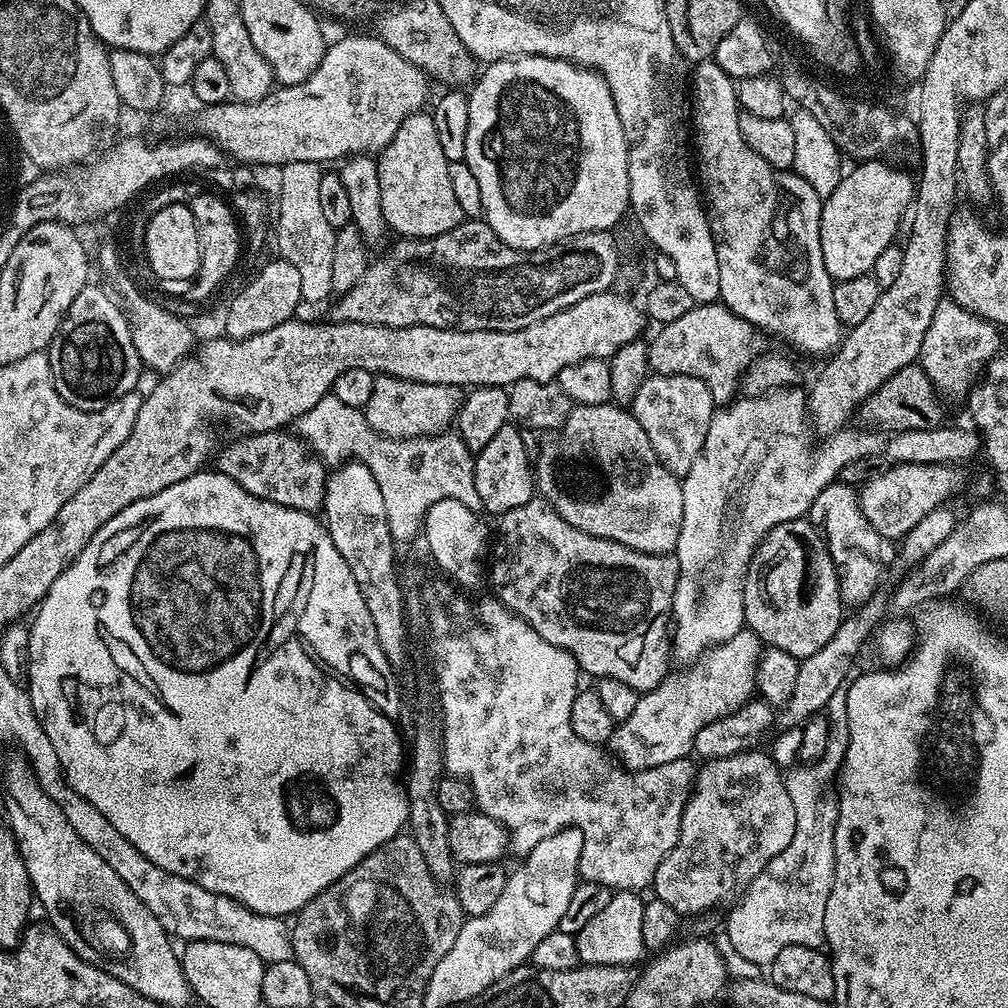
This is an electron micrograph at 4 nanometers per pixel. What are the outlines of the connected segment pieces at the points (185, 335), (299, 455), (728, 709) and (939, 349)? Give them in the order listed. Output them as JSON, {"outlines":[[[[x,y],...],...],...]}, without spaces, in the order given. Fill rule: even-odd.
{"outlines":[[[[120,278],[115,281],[115,291],[118,294],[126,294],[122,301],[123,307],[127,309],[128,329],[132,331],[134,350],[138,354],[141,365],[145,369],[153,368],[159,374],[167,374],[176,365],[187,360],[193,351],[192,328],[189,321],[182,316],[176,316],[164,308],[163,303],[147,300],[130,281]]],[[[288,430],[253,431],[252,436],[230,441],[224,449],[219,449],[214,460],[215,471],[226,474],[238,482],[242,490],[258,498],[266,498],[270,502],[278,502],[278,506],[294,510],[319,513],[324,507],[329,469],[299,435],[291,436],[290,433]]],[[[741,630],[726,642],[708,649],[691,664],[681,667],[681,672],[673,671],[665,676],[657,688],[641,695],[630,718],[613,727],[611,755],[629,771],[685,759],[693,751],[696,735],[702,726],[729,716],[753,699],[757,691],[756,668],[760,665],[761,655],[760,637],[751,630]]],[[[941,299],[934,310],[930,330],[926,330],[926,338],[922,338],[919,367],[923,368],[925,376],[941,397],[949,396],[952,400],[960,400],[964,395],[967,397],[973,385],[981,379],[988,361],[1001,351],[1000,332],[997,325],[963,308],[955,300]]]]}

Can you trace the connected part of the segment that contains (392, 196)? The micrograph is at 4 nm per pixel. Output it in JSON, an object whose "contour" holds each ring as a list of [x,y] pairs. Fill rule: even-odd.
{"contour":[[[421,110],[410,114],[398,126],[398,134],[383,150],[378,153],[376,169],[378,170],[378,186],[382,186],[382,214],[385,225],[392,228],[404,238],[419,238],[421,236],[437,236],[446,234],[446,230],[454,230],[465,219],[462,206],[458,206],[454,198],[454,189],[450,187],[449,160],[442,154],[442,145],[438,143],[438,130],[434,126],[431,115]]]}

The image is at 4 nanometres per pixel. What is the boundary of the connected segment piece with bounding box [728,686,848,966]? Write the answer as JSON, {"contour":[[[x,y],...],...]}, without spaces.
{"contour":[[[842,687],[834,691],[834,696],[827,704],[826,715],[832,729],[828,732],[826,747],[819,760],[807,766],[796,766],[787,773],[786,783],[790,790],[790,802],[796,800],[796,829],[794,838],[790,838],[790,846],[782,850],[754,878],[754,882],[735,901],[736,909],[728,916],[728,940],[732,948],[744,960],[752,964],[771,966],[774,958],[778,958],[786,946],[810,946],[820,948],[825,943],[824,919],[826,918],[826,898],[830,898],[830,886],[834,886],[834,830],[838,822],[840,798],[838,792],[820,792],[820,788],[828,788],[828,784],[838,784],[838,773],[844,763],[844,749],[848,747],[848,689]]]}

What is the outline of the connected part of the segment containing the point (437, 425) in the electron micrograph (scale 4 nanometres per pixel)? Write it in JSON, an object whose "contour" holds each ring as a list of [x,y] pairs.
{"contour":[[[376,376],[374,394],[370,394],[370,402],[362,409],[366,422],[378,434],[389,440],[414,440],[418,436],[435,436],[447,429],[455,421],[462,405],[461,389],[451,388],[449,384],[427,384],[414,380],[403,380],[397,376]]]}

